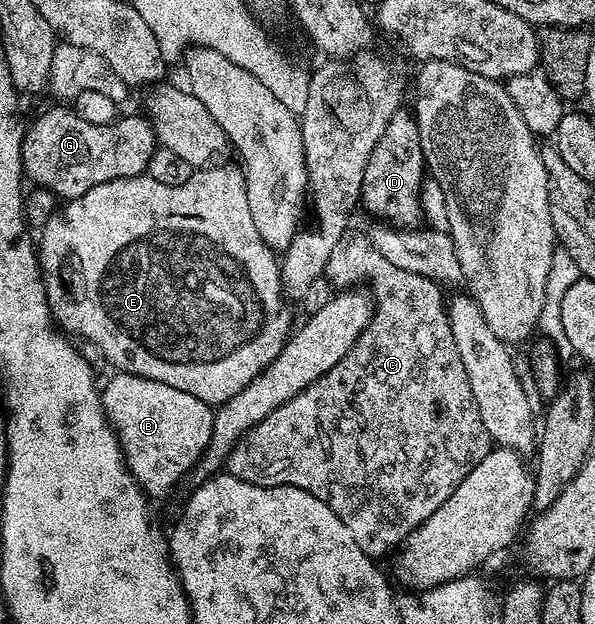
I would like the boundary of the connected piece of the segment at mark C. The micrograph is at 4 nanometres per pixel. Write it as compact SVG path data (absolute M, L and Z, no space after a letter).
M356 228L345 230L343 236L339 236L338 242L331 248L331 256L327 256L324 277L329 279L330 285L334 288L357 288L362 285L361 281L366 282L364 285L373 300L373 315L369 317L369 323L363 328L359 340L355 340L351 352L347 352L347 356L343 356L343 360L339 360L339 364L335 364L331 372L319 376L319 380L303 388L299 396L291 396L291 400L275 408L237 441L225 457L224 469L240 482L250 482L256 486L294 486L303 488L303 492L311 492L311 496L319 496L319 500L323 500L323 504L327 504L327 508L331 508L331 512L335 512L335 516L339 516L339 520L347 524L355 544L363 548L367 557L377 560L384 550L392 551L400 547L409 533L419 528L419 524L423 524L423 520L427 520L427 516L431 516L431 512L435 512L435 508L439 508L439 504L443 504L443 500L447 500L447 496L451 496L451 492L455 492L455 488L463 484L463 476L467 476L467 472L471 472L471 468L479 464L483 456L489 454L491 439L487 428L483 428L483 420L479 420L479 408L475 408L475 396L471 396L467 368L463 368L463 360L459 360L459 352L453 343L447 302L444 297L441 299L442 287L438 283L415 272L395 268L395 264L387 261L373 247L368 233L361 231L360 234Z

